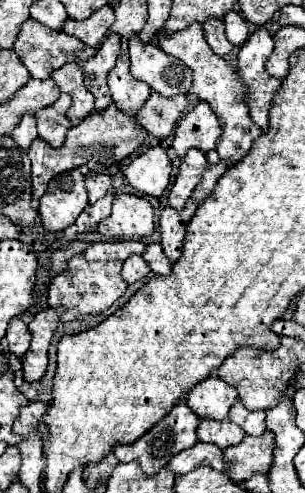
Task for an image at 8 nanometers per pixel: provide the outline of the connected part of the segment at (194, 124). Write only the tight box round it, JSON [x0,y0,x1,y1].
[173,101,221,157]

